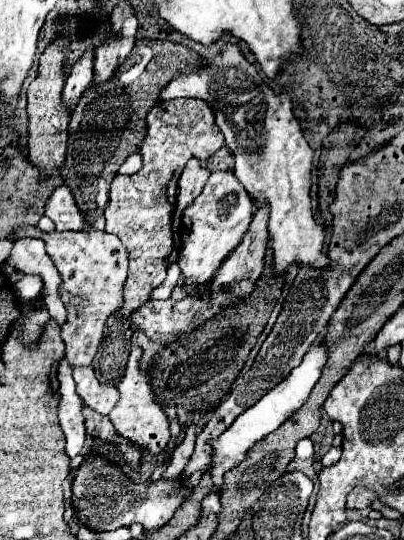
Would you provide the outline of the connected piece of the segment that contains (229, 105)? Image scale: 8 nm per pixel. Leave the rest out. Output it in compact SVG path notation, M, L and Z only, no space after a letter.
M228 42L210 66L200 68L198 72L180 74L160 94L162 100L180 96L194 96L208 102L216 114L218 128L226 138L224 144L234 154L234 176L256 206L266 206L270 210L268 234L274 274L284 274L292 264L310 268L330 266L328 256L322 252L322 226L314 222L310 206L314 150L302 136L288 94L276 94L268 84L262 84L262 76L256 74L256 68L242 56L238 44Z

